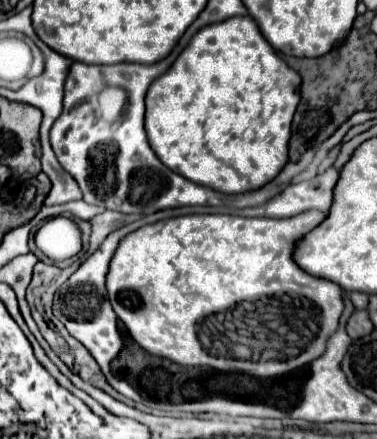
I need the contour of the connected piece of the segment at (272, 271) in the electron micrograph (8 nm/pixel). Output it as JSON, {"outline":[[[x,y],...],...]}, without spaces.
{"outline":[[[312,209],[312,211],[304,211],[288,219],[250,219],[250,217],[236,217],[236,215],[184,215],[184,217],[172,217],[172,219],[162,219],[158,223],[152,223],[152,225],[144,225],[142,229],[126,235],[120,241],[120,247],[116,249],[116,255],[112,257],[108,279],[106,279],[108,297],[112,299],[112,307],[116,315],[126,325],[134,341],[152,355],[170,359],[184,367],[212,367],[220,372],[236,371],[236,373],[246,373],[252,377],[286,375],[294,369],[310,365],[314,359],[318,359],[326,351],[326,341],[338,329],[338,321],[344,311],[346,291],[328,279],[308,275],[294,261],[294,249],[296,249],[298,239],[304,239],[304,235],[316,229],[324,219],[326,219],[326,213]]]}

